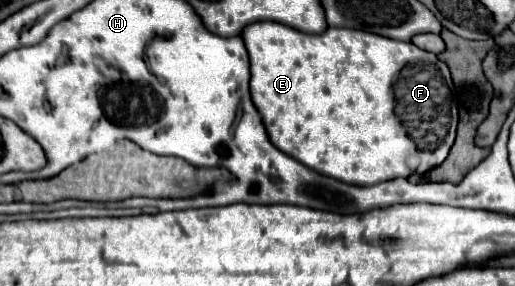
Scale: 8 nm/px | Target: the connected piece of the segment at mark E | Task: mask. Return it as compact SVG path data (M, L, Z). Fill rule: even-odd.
M277 21L251 23L243 29L241 37L251 59L251 97L263 117L269 139L277 149L297 159L299 163L343 183L375 185L397 177L409 177L411 173L423 175L447 159L451 145L441 145L433 153L417 149L415 141L409 139L405 127L395 115L395 95L393 95L393 83L397 81L399 71L407 63L417 61L437 63L439 69L443 69L445 83L453 89L449 67L443 61L439 61L437 55L419 49L411 41L405 43L397 39L387 39L367 31L329 27L319 35L309 35L293 27L285 27L283 23ZM411 155L419 159L415 171L407 167L407 159Z

